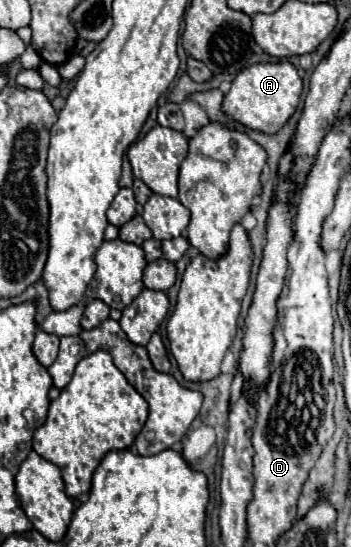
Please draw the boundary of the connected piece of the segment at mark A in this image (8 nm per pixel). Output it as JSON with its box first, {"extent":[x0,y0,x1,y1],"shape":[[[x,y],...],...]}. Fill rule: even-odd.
{"extent":[222,61,302,133],"shape":[[[290,61],[256,63],[242,69],[236,75],[230,91],[224,97],[222,109],[250,129],[262,133],[276,133],[296,111],[300,93],[302,93],[302,79],[298,75],[298,69]]]}

